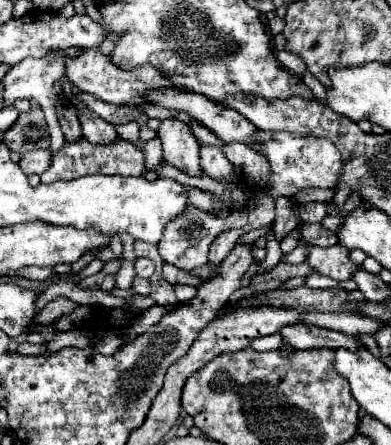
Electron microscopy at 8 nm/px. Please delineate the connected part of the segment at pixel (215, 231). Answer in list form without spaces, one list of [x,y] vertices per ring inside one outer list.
[[[194,206],[188,208],[188,212],[176,220],[172,220],[166,230],[164,230],[164,236],[162,240],[158,242],[158,250],[160,250],[160,256],[164,258],[164,262],[180,268],[180,270],[194,270],[202,264],[208,262],[208,248],[212,244],[212,240],[226,228],[232,228],[232,222],[226,222],[222,218],[216,218],[212,214],[206,214]]]

